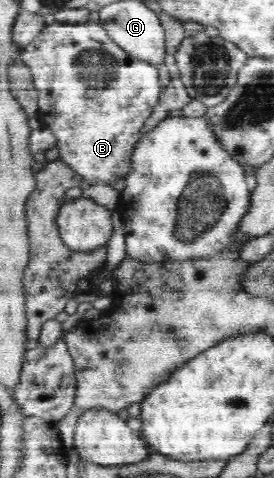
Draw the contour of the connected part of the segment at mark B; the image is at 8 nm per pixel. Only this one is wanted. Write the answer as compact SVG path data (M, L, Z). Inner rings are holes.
M85 21L80 24L63 24L55 22L45 27L41 36L29 47L25 47L22 52L22 62L33 74L33 83L36 87L39 110L37 117L40 119L43 127L51 130L56 137L55 147L59 149L60 160L64 161L77 175L84 178L84 181L90 184L107 184L111 181L117 181L118 178L125 178L131 173L131 161L134 146L141 139L141 127L145 121L153 115L155 107L160 100L163 88L159 85L159 70L155 71L155 89L137 89L137 95L111 95L109 93L109 83L117 77L119 65L115 63L121 59L129 59L129 67L143 63L143 60L137 61L137 58L125 52L119 45L115 45L110 40L105 29L101 27L98 21ZM87 49L87 71L85 79L89 87L81 87L81 79L77 77L73 63L83 63L83 51Z

